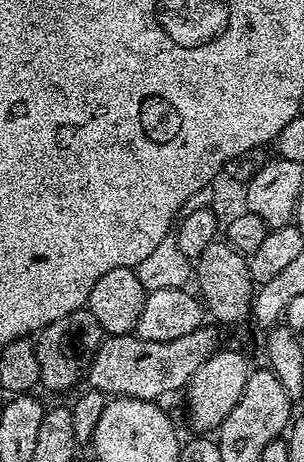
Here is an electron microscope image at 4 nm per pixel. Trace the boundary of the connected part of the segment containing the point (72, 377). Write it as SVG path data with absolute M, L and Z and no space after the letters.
M86 308L64 314L64 318L56 318L56 322L43 328L34 340L36 362L40 362L39 385L50 392L64 392L76 387L78 379L87 375L92 358L103 339L100 322L96 322L96 318Z

